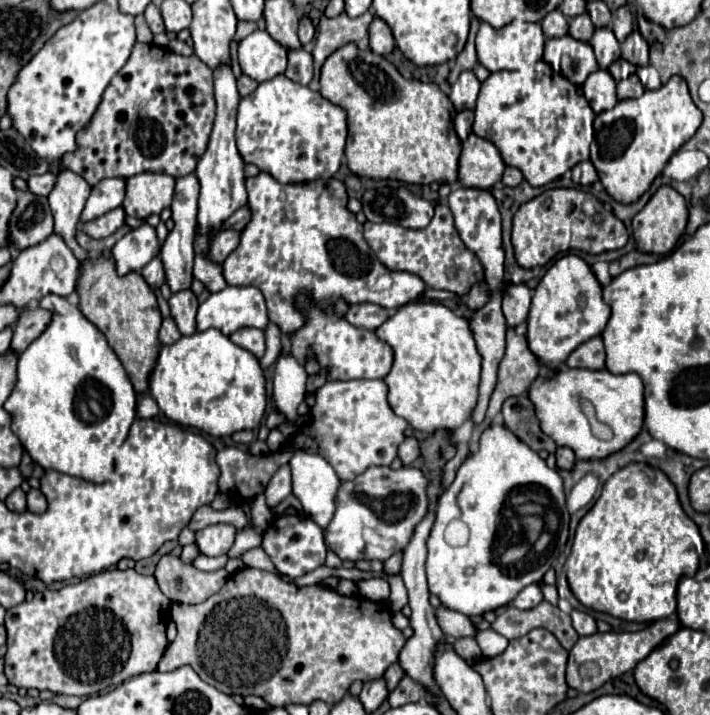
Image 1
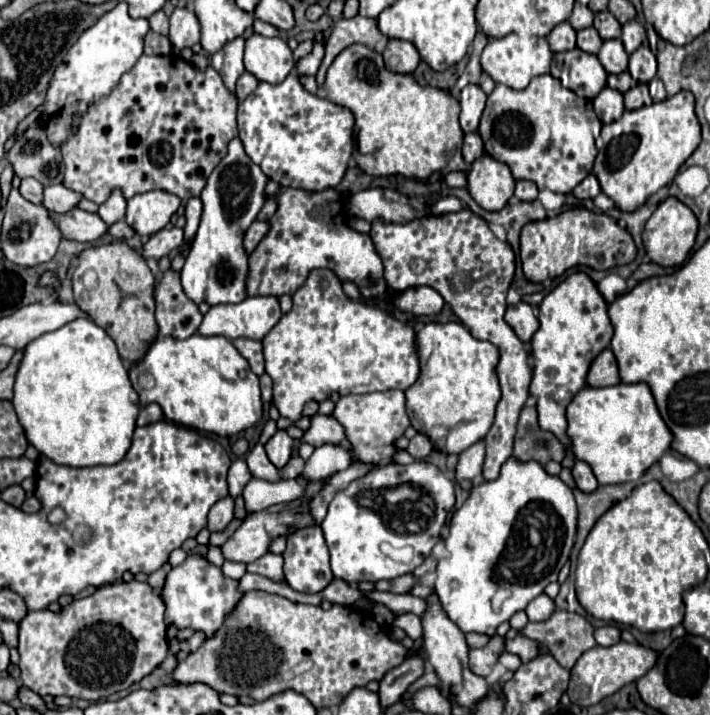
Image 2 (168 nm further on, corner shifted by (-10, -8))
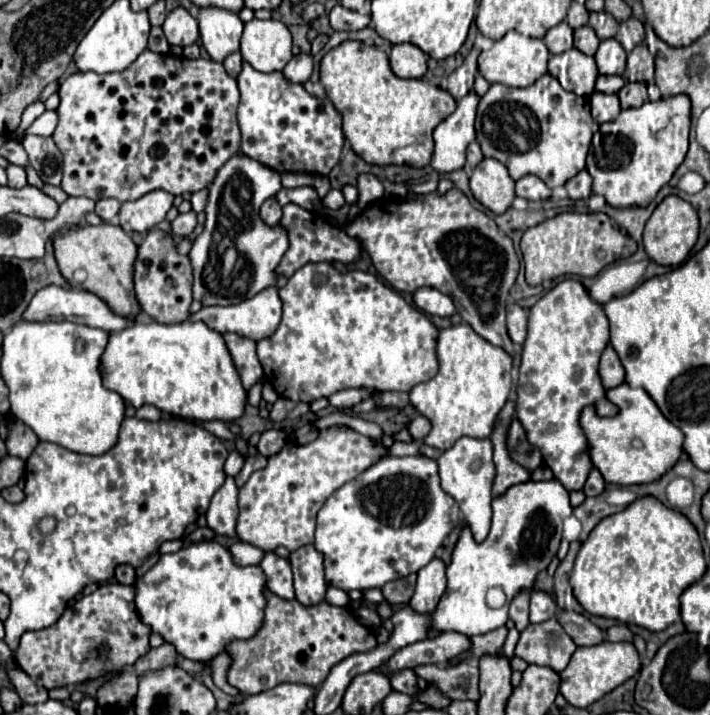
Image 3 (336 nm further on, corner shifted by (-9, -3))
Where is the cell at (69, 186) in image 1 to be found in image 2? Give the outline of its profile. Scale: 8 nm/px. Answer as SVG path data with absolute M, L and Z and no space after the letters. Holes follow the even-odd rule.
M56 184L56 186L46 186L44 188L44 206L56 214L68 214L70 210L78 208L80 200L84 196L80 192L74 192L70 188L66 188L64 184Z

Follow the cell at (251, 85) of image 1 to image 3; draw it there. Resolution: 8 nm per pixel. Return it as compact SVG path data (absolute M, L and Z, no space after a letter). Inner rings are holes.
M235 51L235 53L231 53L231 55L227 55L225 59L223 59L223 67L225 67L225 71L231 75L231 77L237 77L237 73L241 73L241 53L239 51Z

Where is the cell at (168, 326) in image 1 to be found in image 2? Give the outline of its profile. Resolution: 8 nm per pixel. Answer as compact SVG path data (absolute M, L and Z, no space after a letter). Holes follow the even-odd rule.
M166 270L164 278L156 284L156 322L162 336L170 338L190 338L198 332L202 314L190 298L182 292L180 274Z

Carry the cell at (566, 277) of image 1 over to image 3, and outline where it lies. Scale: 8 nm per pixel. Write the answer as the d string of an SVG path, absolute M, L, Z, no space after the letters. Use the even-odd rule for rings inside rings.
M565 279L557 283L547 295L543 295L529 309L529 335L523 343L519 381L517 381L517 399L515 399L515 415L521 421L527 439L531 445L539 447L543 455L543 465L549 467L555 479L567 491L581 491L589 471L593 469L593 461L589 457L589 443L581 429L581 411L583 407L595 407L599 417L615 417L619 413L617 405L607 399L607 391L601 385L599 377L599 357L609 343L609 321L603 313L603 307L595 303L585 287L579 281Z

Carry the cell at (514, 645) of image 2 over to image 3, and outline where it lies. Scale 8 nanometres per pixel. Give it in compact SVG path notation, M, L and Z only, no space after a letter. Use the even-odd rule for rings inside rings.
M549 619L539 625L529 625L517 643L515 655L523 657L531 665L551 667L553 671L561 671L567 667L571 655L577 645L565 633L557 619Z

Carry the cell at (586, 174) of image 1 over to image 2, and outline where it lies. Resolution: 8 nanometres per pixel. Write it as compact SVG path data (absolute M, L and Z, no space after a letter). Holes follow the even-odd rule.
M588 174L586 176L586 180L582 182L582 188L586 190L586 194L588 194L588 198L596 198L602 190L600 190L600 184L598 184L598 178L594 176L594 174Z

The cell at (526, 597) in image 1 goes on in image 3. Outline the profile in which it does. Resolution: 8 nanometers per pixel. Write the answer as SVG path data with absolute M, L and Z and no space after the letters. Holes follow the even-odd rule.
M533 591L529 623L543 623L543 621L551 619L555 611L557 611L557 603L555 603L555 599L549 593Z

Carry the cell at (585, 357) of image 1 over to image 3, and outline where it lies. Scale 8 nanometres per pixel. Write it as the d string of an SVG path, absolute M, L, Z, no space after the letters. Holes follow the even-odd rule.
M607 345L603 355L601 355L599 375L601 375L605 389L613 389L625 381L625 369L623 369L623 365L621 365L621 361L611 345Z

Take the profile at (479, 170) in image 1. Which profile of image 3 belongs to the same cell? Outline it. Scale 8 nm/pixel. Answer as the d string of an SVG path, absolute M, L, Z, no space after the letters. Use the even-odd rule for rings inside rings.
M483 159L471 175L471 193L483 207L501 215L515 199L515 181L497 159Z

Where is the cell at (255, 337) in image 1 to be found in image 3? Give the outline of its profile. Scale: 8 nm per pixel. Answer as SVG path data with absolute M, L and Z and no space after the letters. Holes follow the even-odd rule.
M225 333L223 339L225 339L225 345L233 357L237 373L241 377L243 389L249 391L257 381L263 379L263 367L257 359L255 343L249 341L247 337L239 337L235 333Z

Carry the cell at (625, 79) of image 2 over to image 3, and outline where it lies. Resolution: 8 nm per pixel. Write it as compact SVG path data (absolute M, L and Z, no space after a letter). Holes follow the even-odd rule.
M599 75L597 83L595 83L595 91L599 93L617 93L623 87L623 79L621 77L613 77L613 75Z

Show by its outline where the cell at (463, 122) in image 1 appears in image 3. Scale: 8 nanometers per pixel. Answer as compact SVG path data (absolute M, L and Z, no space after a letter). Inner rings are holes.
M473 141L473 143L469 145L469 149L467 149L467 165L475 169L475 167L477 167L481 161L483 161L481 147L479 147L479 143L477 143L477 141Z

